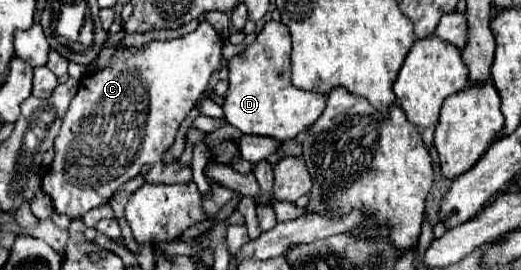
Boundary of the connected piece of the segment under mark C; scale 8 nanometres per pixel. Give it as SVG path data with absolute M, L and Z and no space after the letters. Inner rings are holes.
M200 22L198 28L176 40L154 40L140 48L116 48L106 68L84 76L80 88L62 120L60 134L54 140L54 164L42 180L42 190L50 196L58 214L66 214L70 220L82 218L88 210L110 202L114 192L144 172L148 184L178 184L192 180L192 164L180 164L180 160L164 162L166 150L176 140L176 132L186 120L188 112L206 92L208 82L216 66L220 66L222 38L216 30Z

